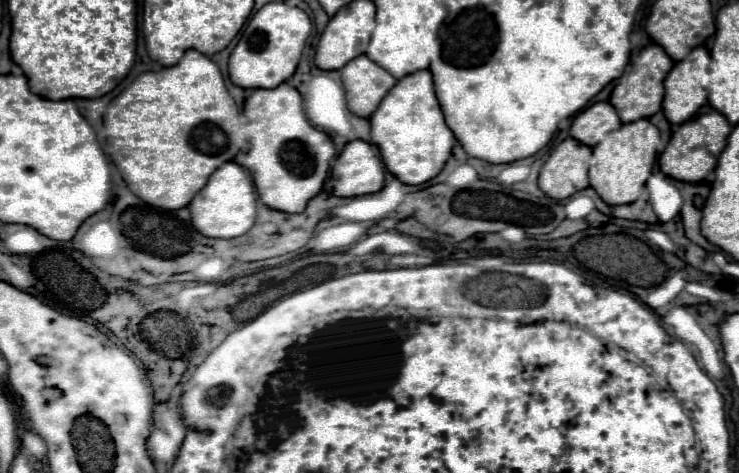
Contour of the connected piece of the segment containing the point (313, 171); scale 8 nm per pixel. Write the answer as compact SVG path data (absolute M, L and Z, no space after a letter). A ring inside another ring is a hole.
M279 84L273 90L253 90L243 112L251 130L245 168L255 180L261 202L273 210L289 214L303 212L307 202L321 192L327 178L335 156L331 138L309 124L303 114L301 94L289 84Z

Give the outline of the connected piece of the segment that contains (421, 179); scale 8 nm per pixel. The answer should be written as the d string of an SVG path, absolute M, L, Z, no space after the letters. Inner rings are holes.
M421 70L401 78L379 104L371 120L371 142L379 148L387 170L403 184L425 184L435 178L455 146L455 136L443 120L441 106L433 92L429 70Z

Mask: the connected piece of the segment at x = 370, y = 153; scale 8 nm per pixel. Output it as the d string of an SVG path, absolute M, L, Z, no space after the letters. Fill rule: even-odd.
M353 140L335 158L331 176L333 194L353 198L379 192L383 188L385 166L377 156L373 144L365 140Z

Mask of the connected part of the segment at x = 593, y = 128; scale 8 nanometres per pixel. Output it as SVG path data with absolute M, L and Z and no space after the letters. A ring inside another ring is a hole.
M595 102L579 112L571 126L571 136L585 146L597 146L613 130L621 128L621 120L609 102Z

